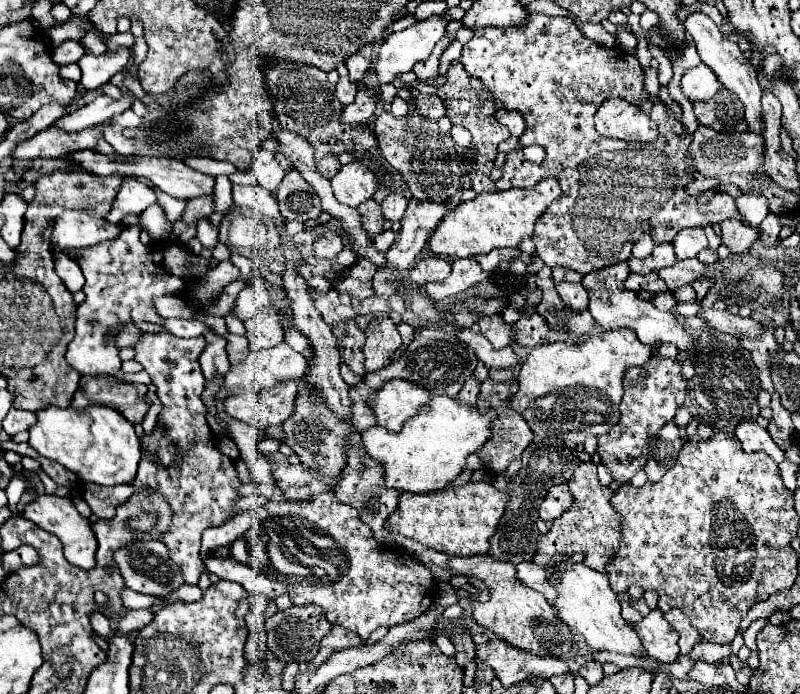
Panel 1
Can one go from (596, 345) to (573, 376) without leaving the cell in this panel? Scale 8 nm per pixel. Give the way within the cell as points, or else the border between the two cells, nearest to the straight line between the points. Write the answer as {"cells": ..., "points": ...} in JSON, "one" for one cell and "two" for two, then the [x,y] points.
{"cells":"one","points":[[587,370]]}

